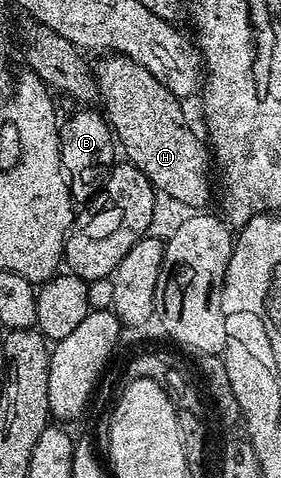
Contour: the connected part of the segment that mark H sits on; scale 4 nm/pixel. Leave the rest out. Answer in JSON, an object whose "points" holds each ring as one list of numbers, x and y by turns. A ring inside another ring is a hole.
{"points":[[105,55,95,63,94,73,99,84,100,102,105,118,112,127,113,135,119,144,123,157,134,164,148,179,157,191,188,206,190,210,202,210,211,196,209,168,212,168,212,154,197,134,185,123,186,116,181,99,172,92,142,65,124,55]]}

